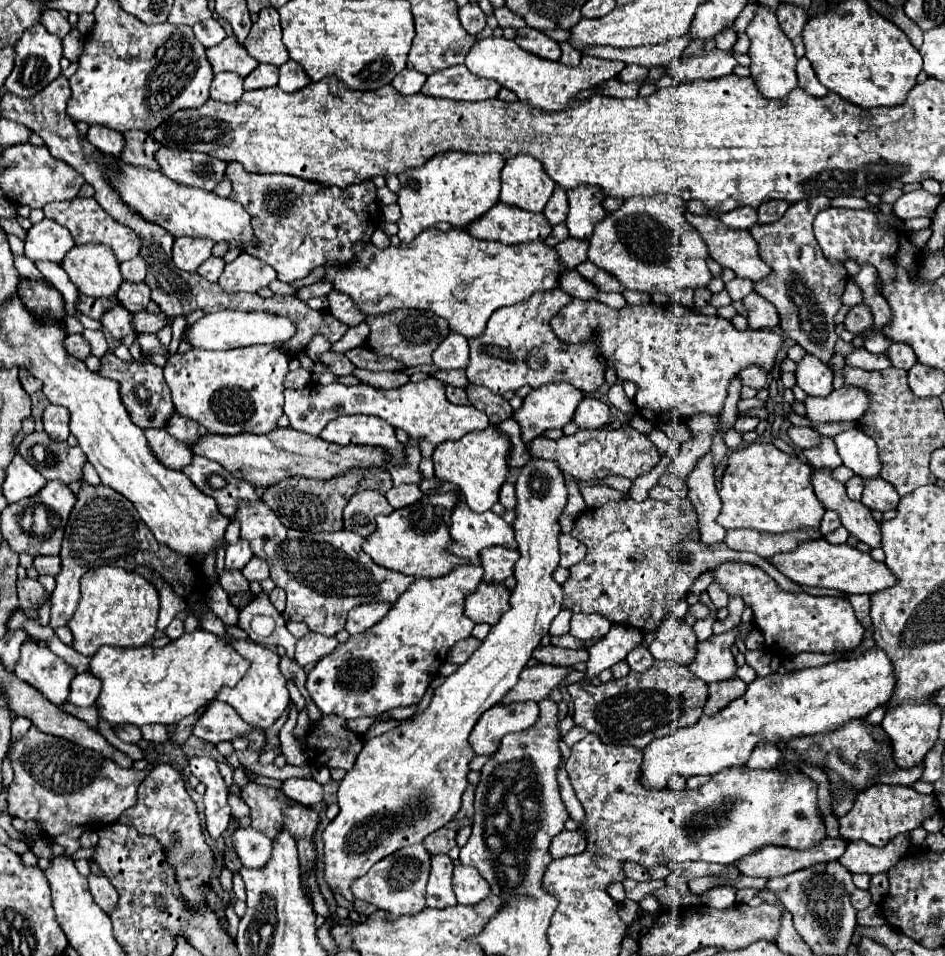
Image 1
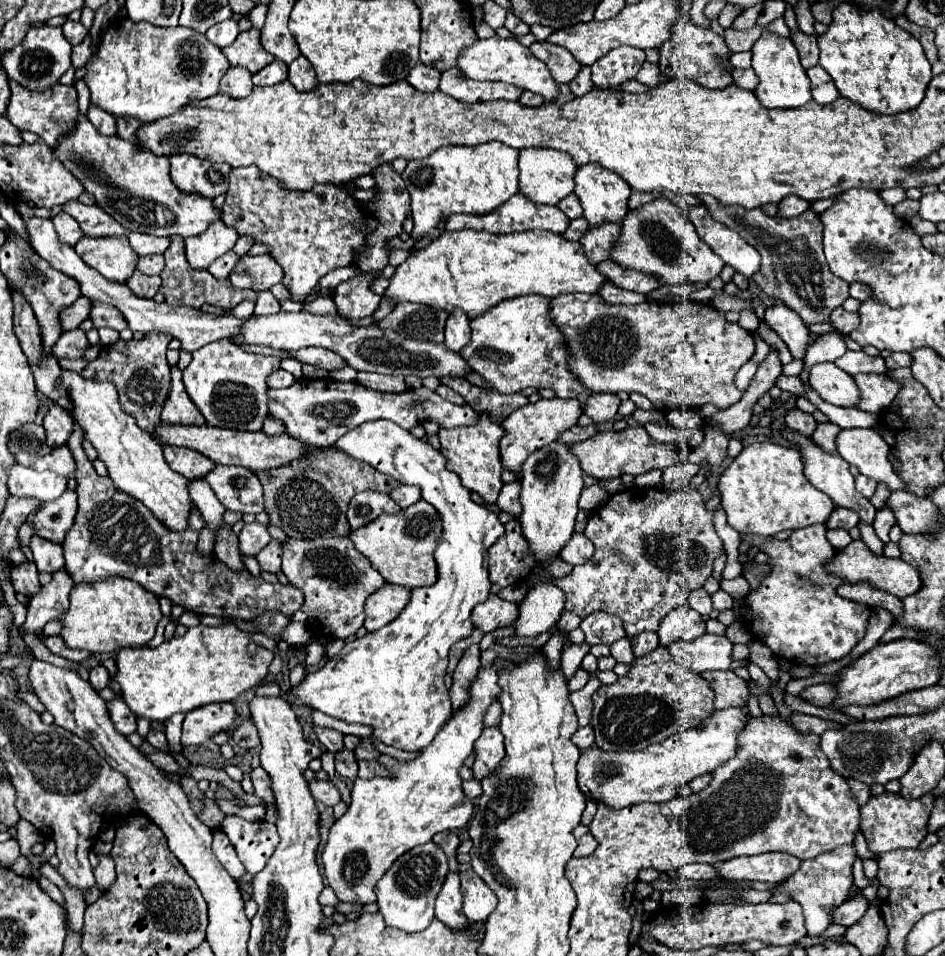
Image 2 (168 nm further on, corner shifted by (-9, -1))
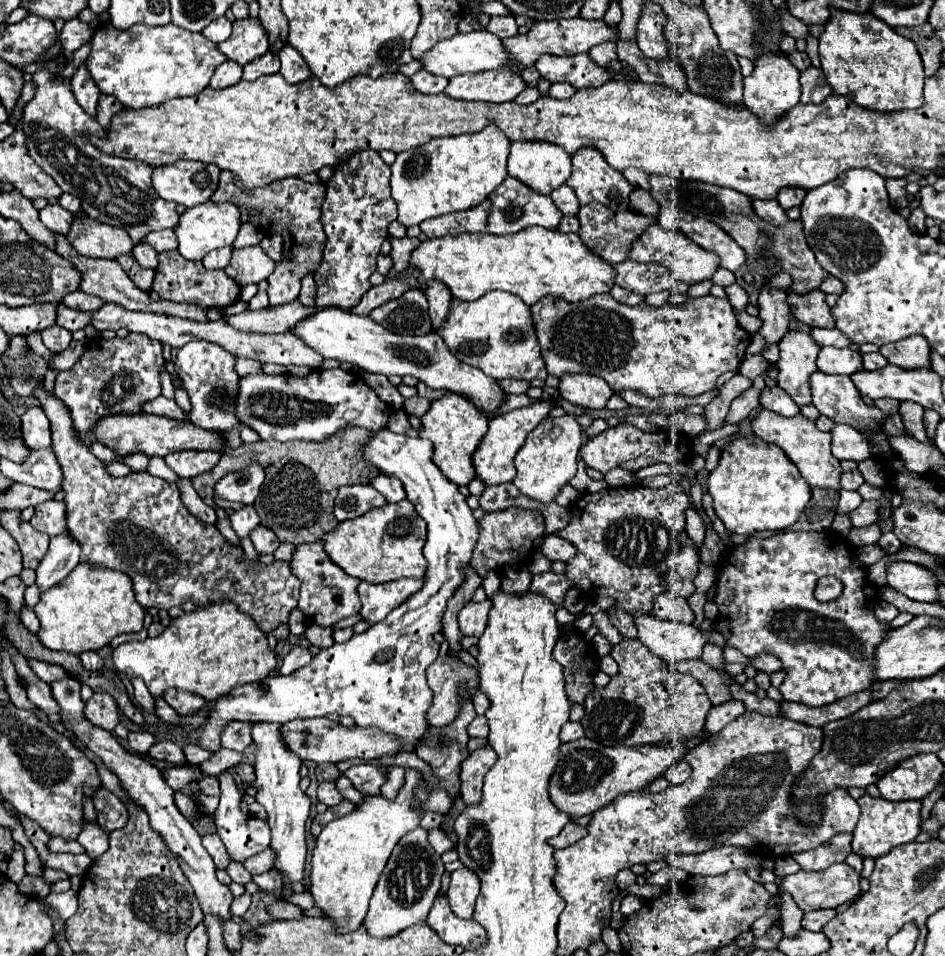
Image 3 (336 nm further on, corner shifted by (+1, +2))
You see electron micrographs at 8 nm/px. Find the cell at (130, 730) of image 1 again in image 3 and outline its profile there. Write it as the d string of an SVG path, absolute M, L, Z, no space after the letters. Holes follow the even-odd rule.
M94 694L86 706L84 706L84 716L98 728L104 728L112 732L118 724L118 704L110 694Z

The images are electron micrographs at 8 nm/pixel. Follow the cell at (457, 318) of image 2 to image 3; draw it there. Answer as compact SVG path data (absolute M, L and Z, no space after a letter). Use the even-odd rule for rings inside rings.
M430 280L430 284L424 288L424 296L428 300L428 314L432 318L432 326L434 330L438 330L446 320L446 314L450 308L450 300L452 300L450 290L446 288L446 284L438 280Z

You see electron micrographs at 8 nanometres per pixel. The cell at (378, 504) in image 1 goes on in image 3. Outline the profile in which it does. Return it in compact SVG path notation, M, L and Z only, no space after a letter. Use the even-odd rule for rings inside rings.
M362 484L362 486L342 486L336 502L334 502L334 516L342 522L342 520L352 520L358 518L362 514L366 514L368 510L376 508L376 506L384 506L386 498L374 490L370 484Z

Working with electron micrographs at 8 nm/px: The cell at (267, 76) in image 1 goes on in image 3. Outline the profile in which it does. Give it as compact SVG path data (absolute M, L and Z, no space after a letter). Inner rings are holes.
M266 52L264 56L254 58L250 64L244 66L244 78L246 80L256 80L256 78L266 76L266 74L276 74L278 70L280 70L278 56L272 54L272 52Z

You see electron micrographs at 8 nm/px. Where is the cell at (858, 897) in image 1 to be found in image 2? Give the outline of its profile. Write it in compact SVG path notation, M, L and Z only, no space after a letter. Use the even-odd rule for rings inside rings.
M862 893L854 895L852 899L844 901L842 907L838 907L834 911L834 923L840 923L840 925L854 925L854 923L858 923L864 917L868 905L870 905L870 901Z

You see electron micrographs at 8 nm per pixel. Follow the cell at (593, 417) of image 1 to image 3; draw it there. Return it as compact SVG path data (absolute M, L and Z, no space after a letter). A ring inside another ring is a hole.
M590 374L560 376L558 390L564 400L578 404L586 410L602 410L606 406L608 398L614 394L602 378L590 376Z

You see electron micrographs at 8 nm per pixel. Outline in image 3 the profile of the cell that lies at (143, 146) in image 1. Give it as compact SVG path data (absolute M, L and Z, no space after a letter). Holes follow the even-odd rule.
M100 94L98 98L98 112L96 112L96 120L108 128L110 120L114 114L118 114L122 110L122 104L118 104L118 100L114 100L114 96L106 96L106 94Z

